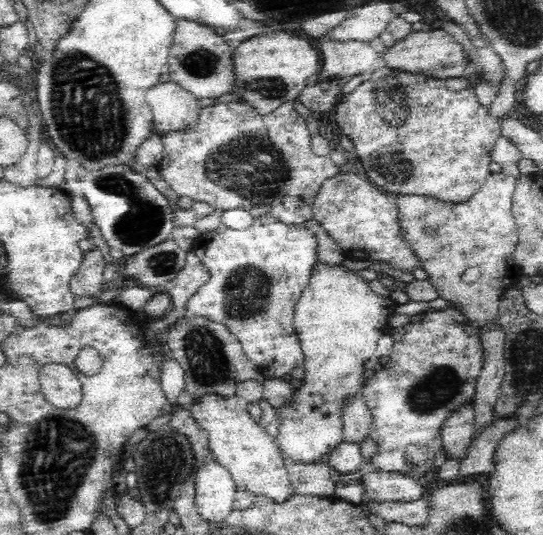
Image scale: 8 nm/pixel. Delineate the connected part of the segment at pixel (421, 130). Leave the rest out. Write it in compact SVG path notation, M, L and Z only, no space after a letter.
M387 68L374 70L374 72L364 79L363 83L350 95L342 96L336 107L336 122L339 128L353 142L353 151L359 157L361 165L366 171L366 175L373 180L373 183L384 192L398 195L426 195L443 201L461 203L467 201L480 187L484 181L492 174L490 147L493 142L502 135L500 124L492 113L489 106L482 105L477 99L477 93L473 85L460 91L449 90L445 86L445 80L425 74L405 73L404 71L389 71Z

